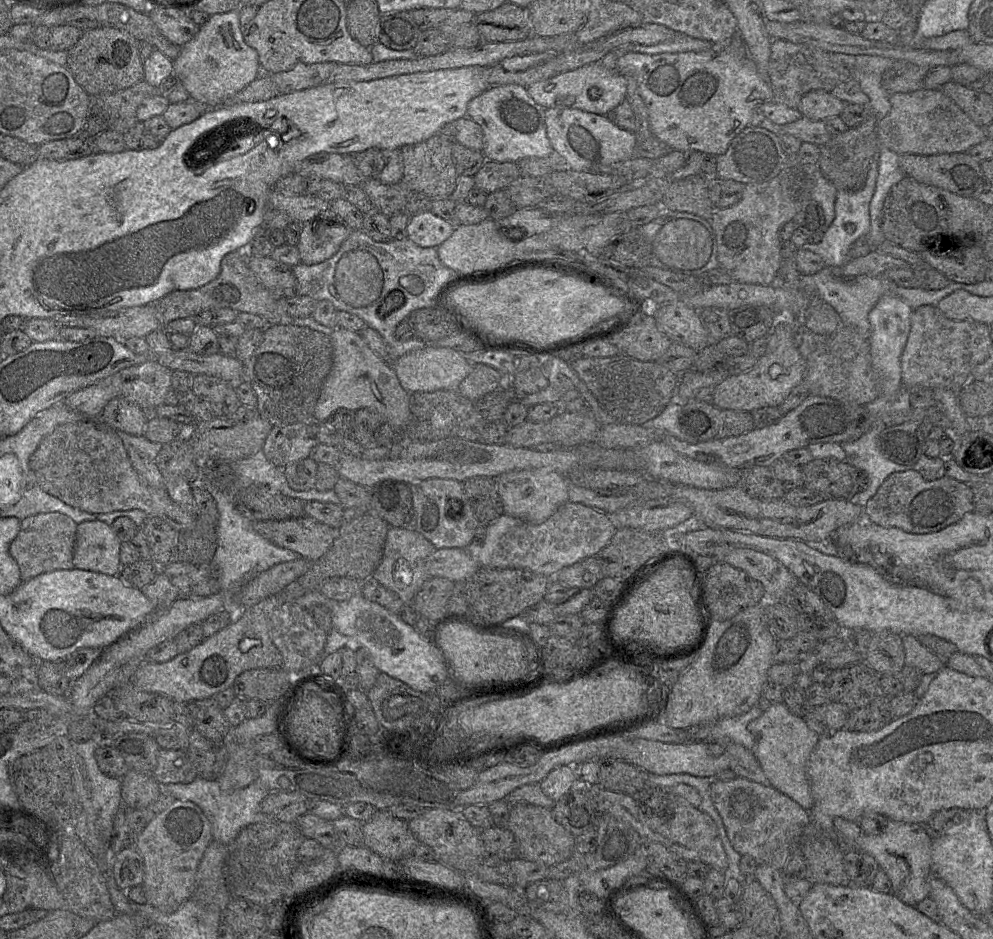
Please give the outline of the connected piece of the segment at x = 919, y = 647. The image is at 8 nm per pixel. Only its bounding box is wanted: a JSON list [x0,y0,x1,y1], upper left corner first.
[902,635,945,674]

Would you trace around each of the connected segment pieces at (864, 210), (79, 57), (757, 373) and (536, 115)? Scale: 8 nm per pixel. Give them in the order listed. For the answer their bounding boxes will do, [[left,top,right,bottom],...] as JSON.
[[801,156,879,267],[66,27,144,96],[712,316,806,412],[466,84,554,162]]

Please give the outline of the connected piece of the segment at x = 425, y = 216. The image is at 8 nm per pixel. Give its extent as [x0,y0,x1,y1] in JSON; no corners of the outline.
[407,210,455,247]

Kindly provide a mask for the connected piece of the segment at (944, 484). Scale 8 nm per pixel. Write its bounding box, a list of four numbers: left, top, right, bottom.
[866,469,975,534]

